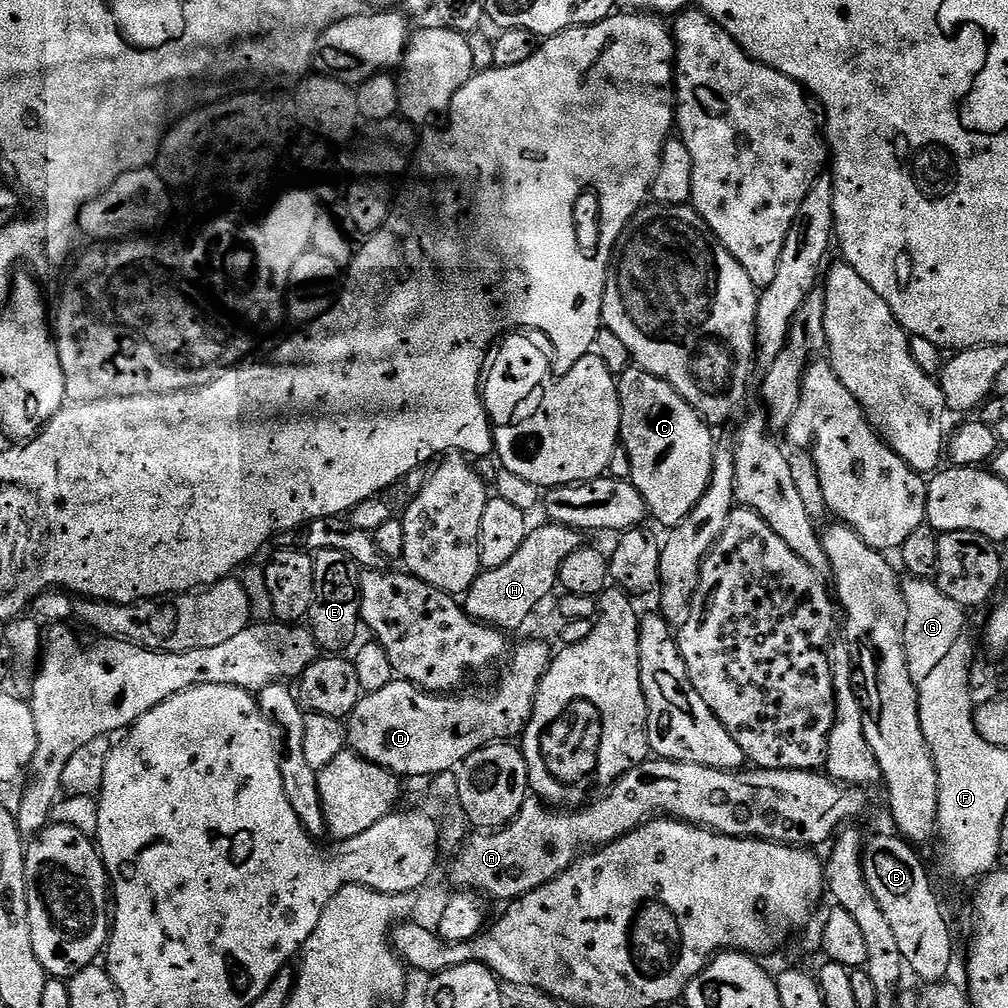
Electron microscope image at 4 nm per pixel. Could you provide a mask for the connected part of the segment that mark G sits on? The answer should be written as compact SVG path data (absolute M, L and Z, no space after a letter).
M911 577L902 587L907 606L907 630L904 635L907 666L912 680L918 684L942 662L947 651L965 633L967 613L960 604L942 594L935 581L931 579Z

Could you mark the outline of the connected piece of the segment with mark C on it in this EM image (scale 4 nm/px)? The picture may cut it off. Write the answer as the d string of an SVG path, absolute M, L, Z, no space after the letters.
M628 367L618 377L616 389L620 395L620 444L630 458L630 482L642 494L651 519L653 516L658 523L665 524L665 529L671 530L683 522L694 506L698 506L702 494L706 494L706 486L710 486L716 444L708 429L711 428L709 421L695 412L662 378L650 374L642 367Z

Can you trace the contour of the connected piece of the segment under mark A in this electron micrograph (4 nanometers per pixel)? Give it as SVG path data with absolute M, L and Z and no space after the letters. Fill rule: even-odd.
M649 758L643 760L637 768L631 768L599 798L593 799L587 806L575 809L571 814L565 814L539 798L528 798L520 813L507 825L495 830L473 831L455 849L457 852L456 861L452 864L452 880L457 884L457 889L475 890L489 898L497 896L503 902L511 902L565 872L585 850L606 845L627 832L633 832L636 827L645 824L657 814L664 818L685 820L688 824L698 824L702 828L711 828L723 836L773 840L776 844L793 846L817 846L816 844L824 843L827 845L851 821L848 820L851 816L860 816L868 808L868 796L864 793L867 791L863 787L839 783L816 770L799 772L753 767L752 772L746 771L728 771Z

